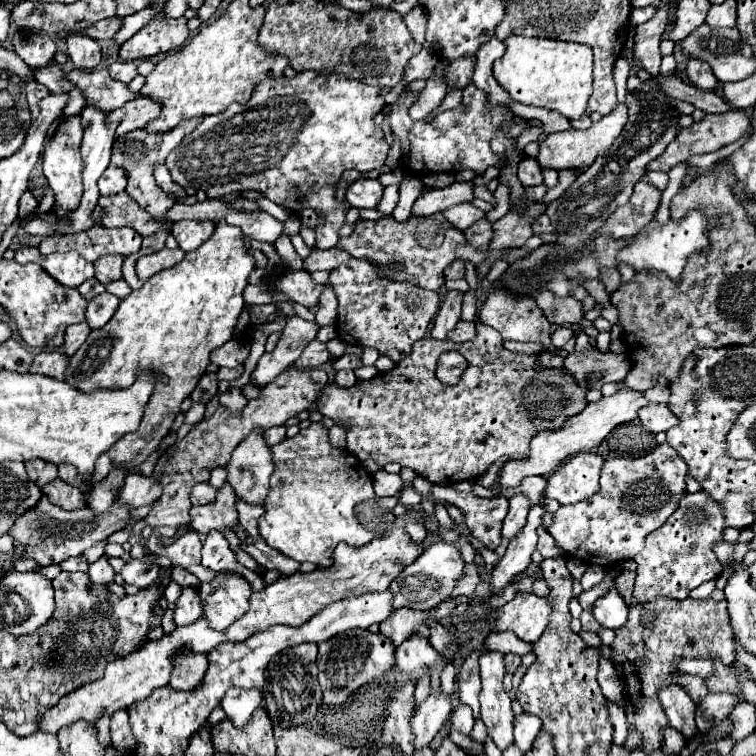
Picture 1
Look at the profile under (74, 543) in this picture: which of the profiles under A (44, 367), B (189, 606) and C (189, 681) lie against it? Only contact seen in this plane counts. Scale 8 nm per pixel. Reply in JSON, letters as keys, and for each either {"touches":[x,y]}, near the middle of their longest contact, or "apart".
{"A":"apart","B":"apart","C":"apart"}

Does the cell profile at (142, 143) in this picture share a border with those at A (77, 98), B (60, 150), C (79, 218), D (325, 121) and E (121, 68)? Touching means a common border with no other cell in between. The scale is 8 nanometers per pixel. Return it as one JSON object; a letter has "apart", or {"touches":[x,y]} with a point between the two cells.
{"A":"apart","B":"apart","C":{"touches":[112,150]},"D":{"touches":[183,138]},"E":"apart"}

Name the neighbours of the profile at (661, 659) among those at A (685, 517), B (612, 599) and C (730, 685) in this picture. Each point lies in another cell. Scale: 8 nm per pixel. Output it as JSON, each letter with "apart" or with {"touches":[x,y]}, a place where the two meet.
{"A":{"touches":[662,596]},"B":{"touches":[626,604]},"C":{"touches":[721,659]}}

